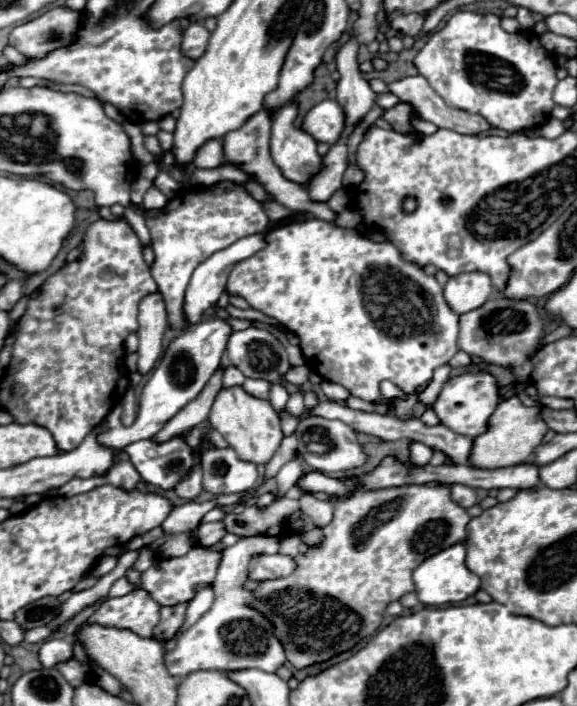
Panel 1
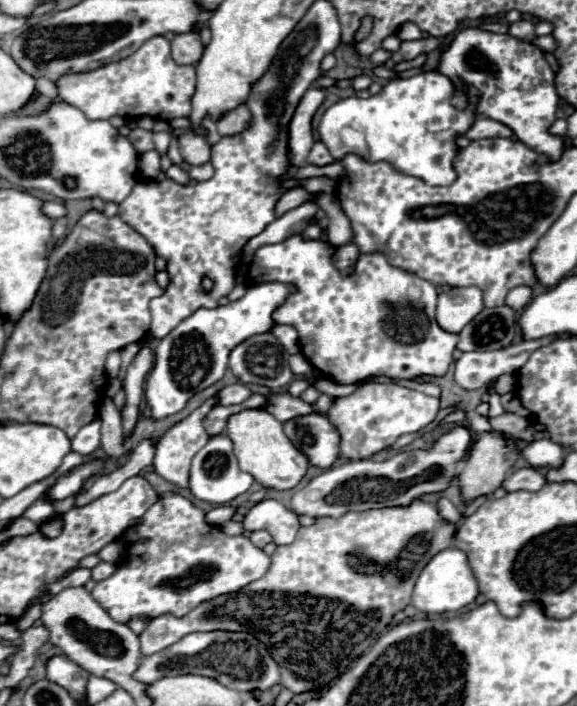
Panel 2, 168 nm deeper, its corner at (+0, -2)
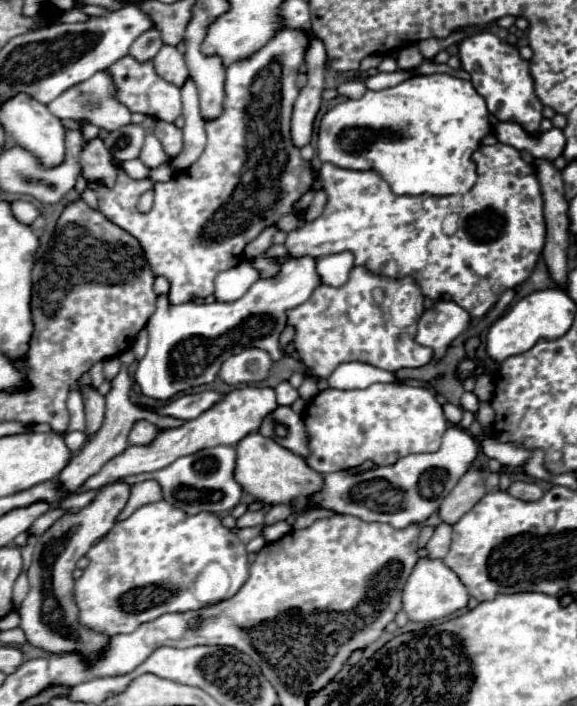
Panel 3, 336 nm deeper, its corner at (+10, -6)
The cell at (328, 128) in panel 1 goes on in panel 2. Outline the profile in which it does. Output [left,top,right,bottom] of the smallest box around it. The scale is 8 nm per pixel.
[318,72,480,186]

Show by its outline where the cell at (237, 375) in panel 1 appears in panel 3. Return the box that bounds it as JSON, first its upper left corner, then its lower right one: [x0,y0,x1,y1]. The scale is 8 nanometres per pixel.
[128,420,160,446]

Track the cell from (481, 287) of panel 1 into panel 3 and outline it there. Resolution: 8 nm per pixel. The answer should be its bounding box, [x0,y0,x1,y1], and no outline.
[416,300,470,358]

